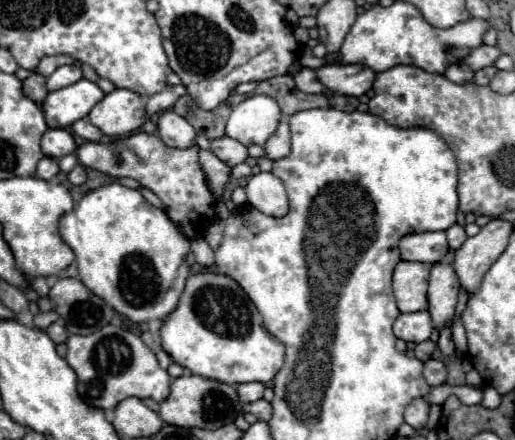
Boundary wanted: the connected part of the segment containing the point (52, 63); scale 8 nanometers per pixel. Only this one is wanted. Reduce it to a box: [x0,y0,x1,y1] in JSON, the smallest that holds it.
[36,55,74,77]

